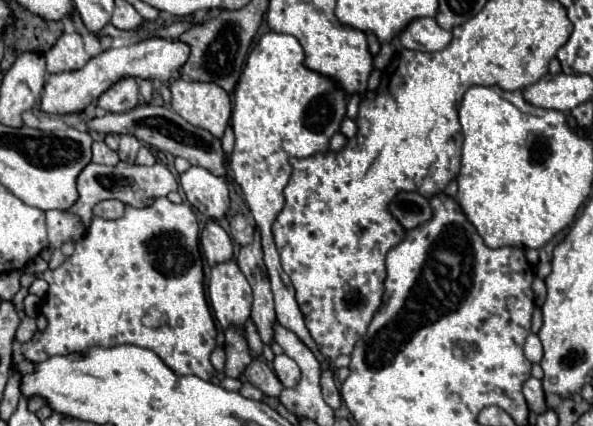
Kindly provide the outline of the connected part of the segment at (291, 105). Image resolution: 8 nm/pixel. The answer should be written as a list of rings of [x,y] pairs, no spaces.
[[[277,32],[263,34],[259,44],[247,56],[241,80],[235,88],[235,108],[231,116],[231,128],[235,132],[231,170],[261,232],[263,258],[275,296],[277,322],[283,328],[295,332],[299,340],[315,354],[321,364],[323,398],[333,410],[337,410],[341,406],[341,396],[333,380],[333,370],[329,368],[329,360],[319,352],[305,326],[303,314],[295,300],[295,288],[281,268],[279,252],[275,248],[271,232],[277,214],[283,210],[283,188],[291,178],[289,158],[307,158],[317,152],[327,152],[329,138],[339,130],[339,124],[347,110],[345,92],[337,88],[329,78],[305,68],[303,58],[303,48],[297,38]]]

